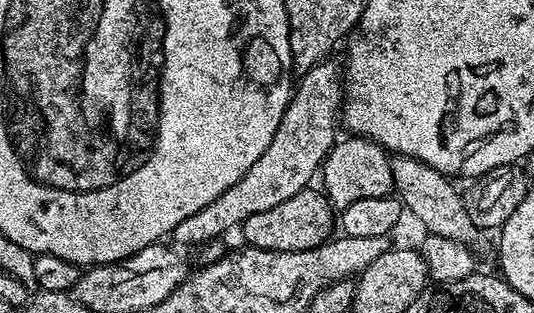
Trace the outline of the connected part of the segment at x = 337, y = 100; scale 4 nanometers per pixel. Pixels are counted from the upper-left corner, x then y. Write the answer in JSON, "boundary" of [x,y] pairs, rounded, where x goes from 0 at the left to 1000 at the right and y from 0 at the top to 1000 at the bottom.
{"boundary":[[[609,188],[590,208],[579,233],[567,236],[552,268],[547,313],[524,383],[521,419],[498,470],[498,482],[408,636],[386,649],[378,674],[341,700],[333,725],[318,748],[320,767],[330,767],[331,786],[367,783],[416,757],[425,732],[455,722],[468,687],[483,687],[483,674],[506,674],[506,661],[521,661],[521,649],[536,649],[558,610],[579,601],[586,588],[584,562],[601,550],[607,505],[633,447],[633,339],[640,323],[640,233],[622,188]]]}

